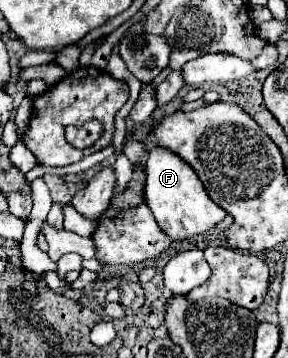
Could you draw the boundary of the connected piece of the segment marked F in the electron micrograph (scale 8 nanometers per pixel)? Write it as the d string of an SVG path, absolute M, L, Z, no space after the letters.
M153 147L149 151L145 171L147 171L145 203L153 211L163 233L167 233L172 240L183 240L193 237L193 235L199 235L199 233L207 233L227 215L221 207L217 207L209 199L197 173L189 167L189 163L185 163L181 157L177 157L177 153L169 151L169 149Z

